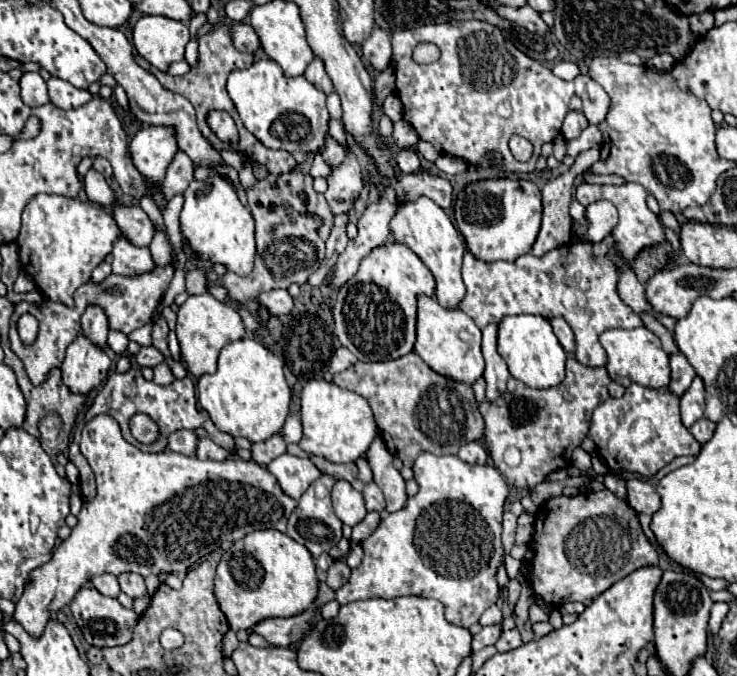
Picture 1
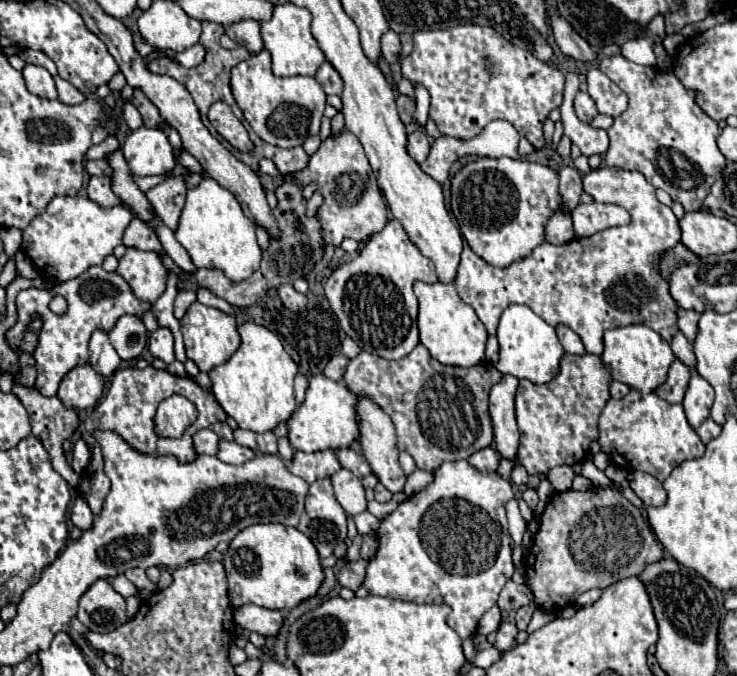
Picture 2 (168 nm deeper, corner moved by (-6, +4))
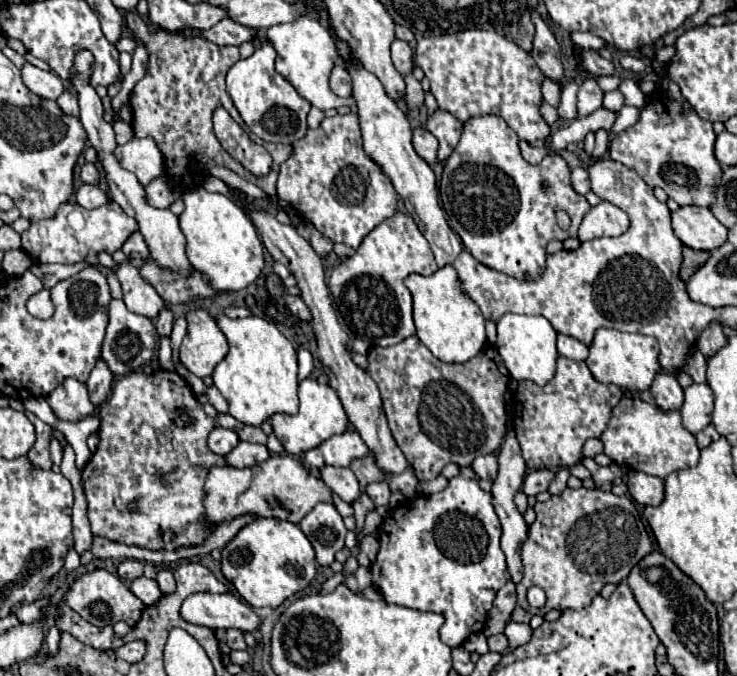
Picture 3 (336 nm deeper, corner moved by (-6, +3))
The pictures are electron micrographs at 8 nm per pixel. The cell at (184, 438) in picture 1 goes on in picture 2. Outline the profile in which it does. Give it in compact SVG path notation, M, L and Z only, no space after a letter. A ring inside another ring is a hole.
M199 429L195 435L193 435L193 447L195 451L201 455L201 453L207 453L207 455L215 455L217 453L217 443L219 443L219 437L211 431L211 429Z

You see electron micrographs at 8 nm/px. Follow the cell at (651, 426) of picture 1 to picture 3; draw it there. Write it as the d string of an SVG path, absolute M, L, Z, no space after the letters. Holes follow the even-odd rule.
M623 398L613 408L609 426L603 432L601 442L605 446L605 454L615 464L625 464L633 470L641 470L657 478L665 478L675 470L697 466L699 462L699 448L695 436L683 428L681 414L677 410L663 412L657 406L643 400Z

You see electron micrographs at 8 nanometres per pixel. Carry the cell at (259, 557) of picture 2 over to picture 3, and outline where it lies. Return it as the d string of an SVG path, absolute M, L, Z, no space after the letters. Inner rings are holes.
M259 518L241 528L223 548L223 576L235 586L239 596L253 608L277 608L289 596L309 586L317 572L315 550L297 524L275 518Z

